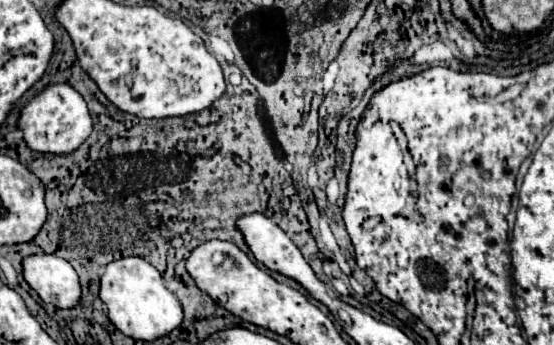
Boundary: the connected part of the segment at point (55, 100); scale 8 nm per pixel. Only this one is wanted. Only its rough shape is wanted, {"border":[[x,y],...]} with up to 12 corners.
{"border":[[53,83],[17,117],[33,151],[71,153],[91,119],[73,87]]}

